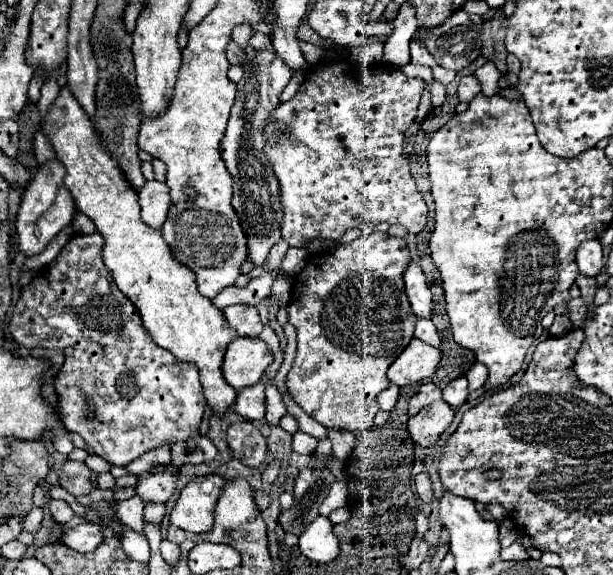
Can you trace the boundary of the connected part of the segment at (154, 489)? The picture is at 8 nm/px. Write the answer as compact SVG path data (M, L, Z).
M169 465L163 473L159 475L143 475L137 483L137 493L141 495L143 501L159 501L165 503L171 493L177 487L179 481L179 467Z

